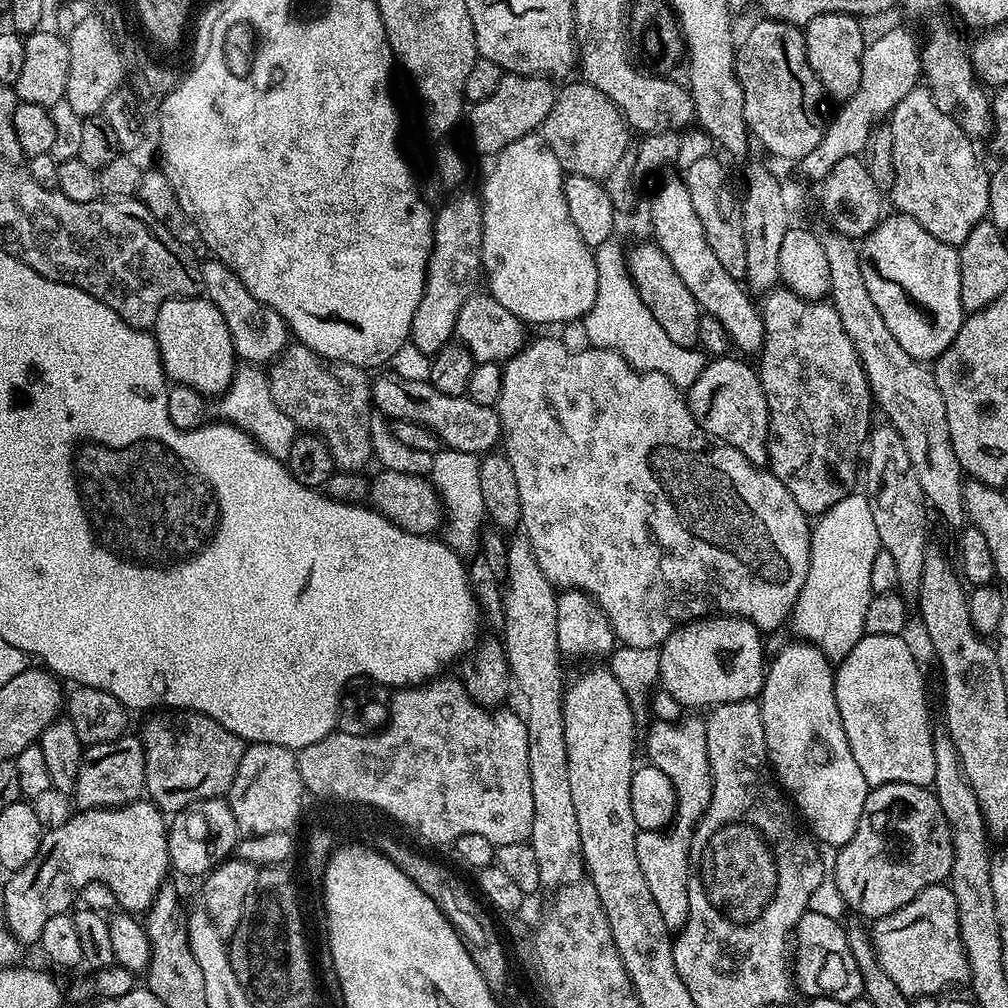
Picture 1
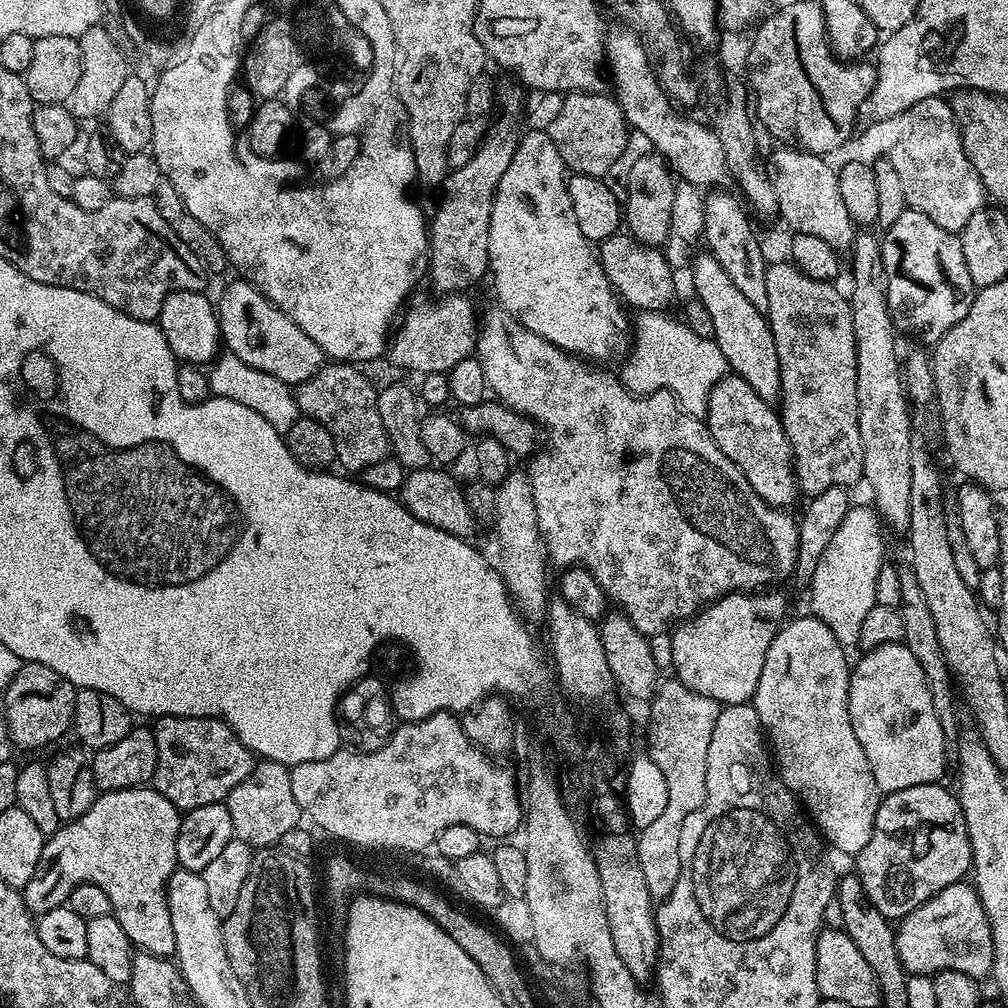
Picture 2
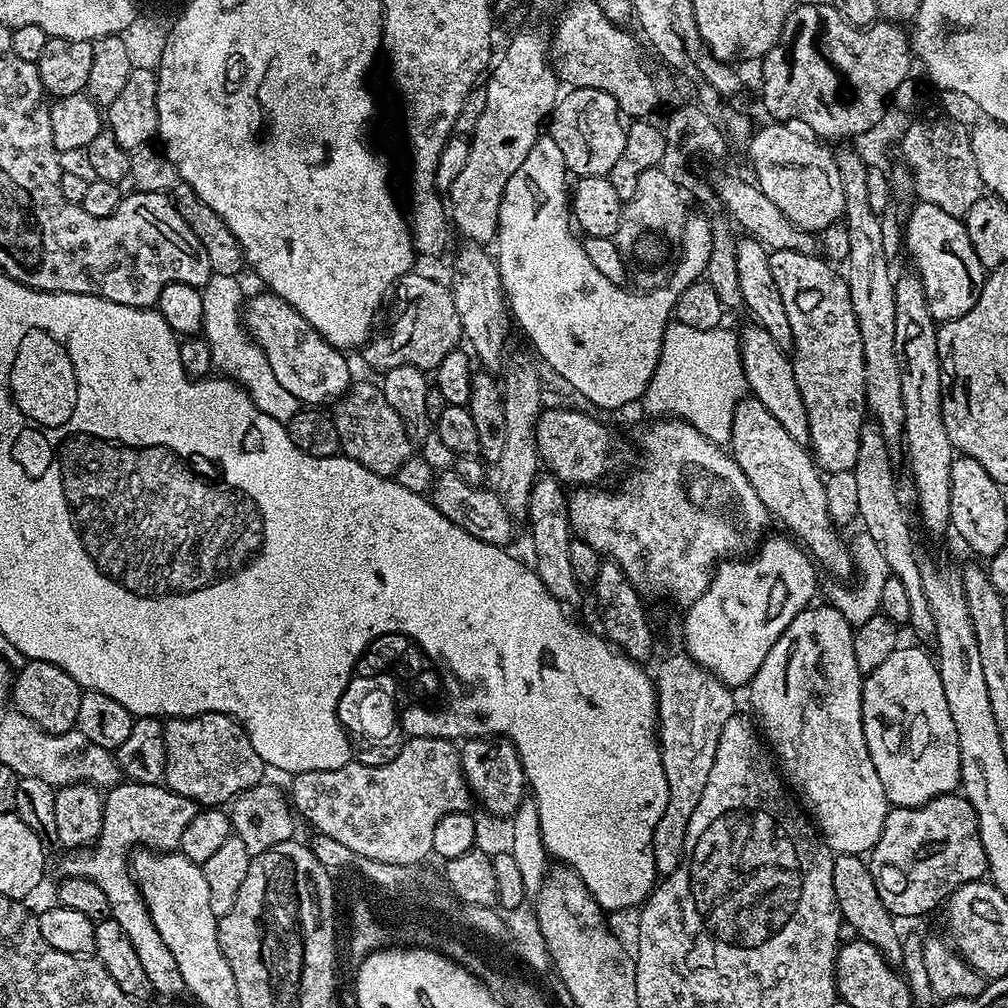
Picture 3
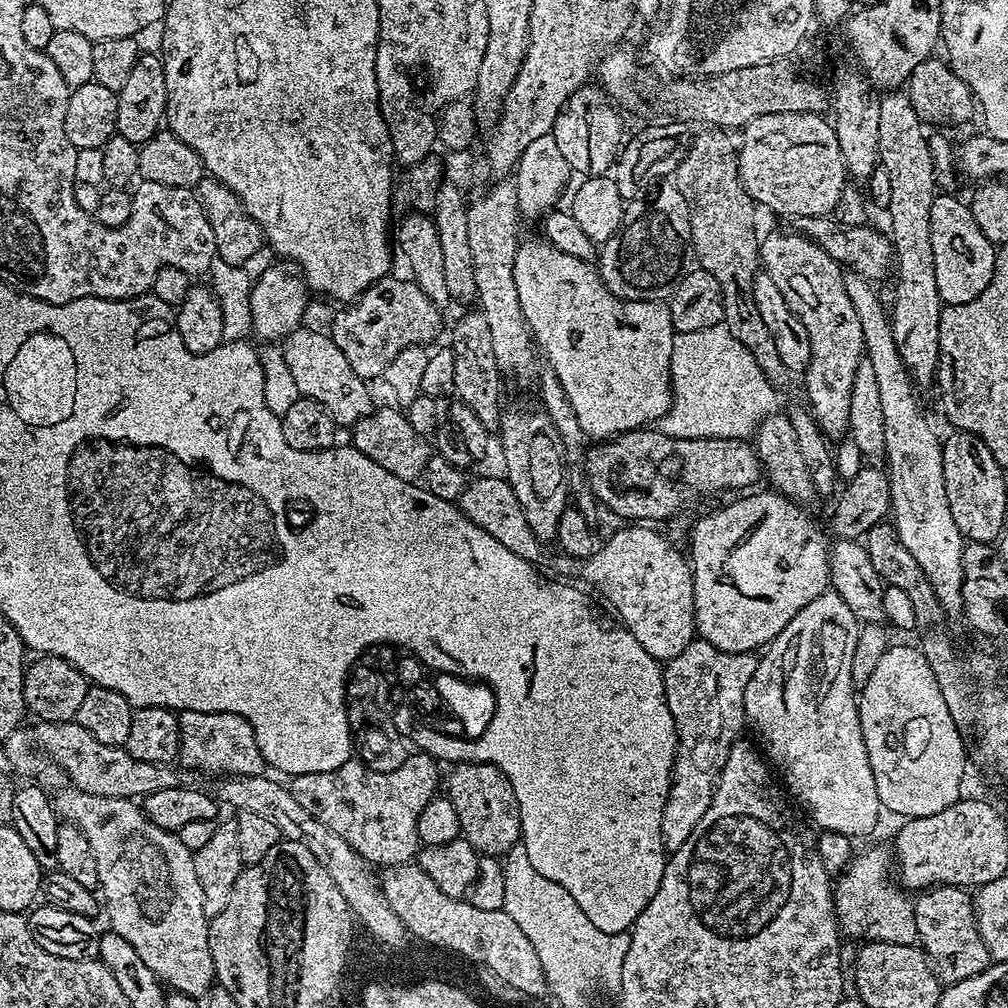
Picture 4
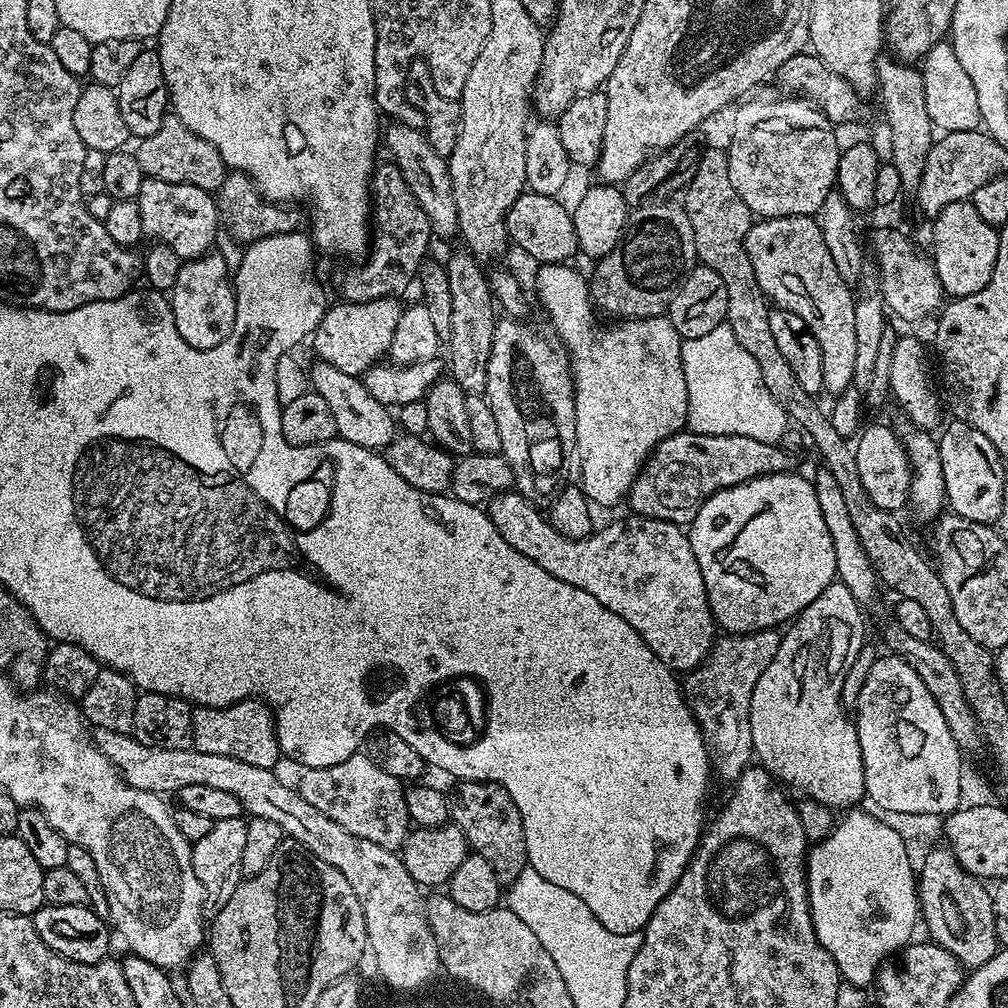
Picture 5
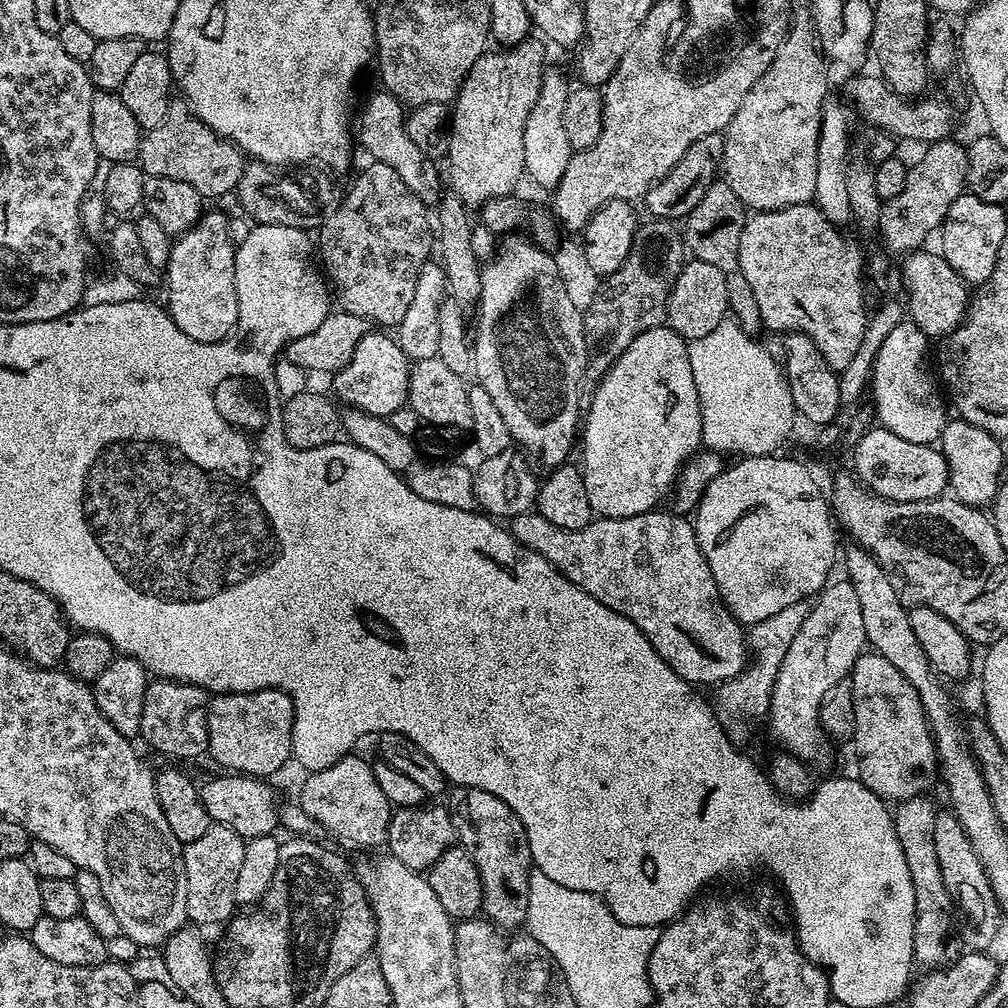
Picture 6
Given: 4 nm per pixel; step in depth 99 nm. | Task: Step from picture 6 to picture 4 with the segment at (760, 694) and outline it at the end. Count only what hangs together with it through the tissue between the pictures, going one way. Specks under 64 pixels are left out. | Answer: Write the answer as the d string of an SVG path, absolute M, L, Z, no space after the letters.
M694 638L678 658L663 665L666 702L676 727L676 761L660 827L665 853L674 853L684 845L710 806L716 780L722 766L726 766L726 754L730 754L732 743L741 739L740 731L746 728L746 682L754 678L756 661L753 653L723 652L710 646L710 642Z

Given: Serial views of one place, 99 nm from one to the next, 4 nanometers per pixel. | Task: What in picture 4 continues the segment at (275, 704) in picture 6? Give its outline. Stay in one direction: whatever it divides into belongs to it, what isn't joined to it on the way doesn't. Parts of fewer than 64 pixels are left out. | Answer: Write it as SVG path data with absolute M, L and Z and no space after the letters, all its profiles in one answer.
M182 712L180 717L180 755L179 763L185 769L193 768L196 772L213 772L216 778L229 776L262 776L266 765L262 758L262 750L254 738L254 730L246 718L229 712Z

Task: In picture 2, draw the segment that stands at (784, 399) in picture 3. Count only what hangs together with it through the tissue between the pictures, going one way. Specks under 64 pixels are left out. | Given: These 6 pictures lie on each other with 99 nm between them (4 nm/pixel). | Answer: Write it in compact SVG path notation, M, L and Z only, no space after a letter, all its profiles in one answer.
M711 254L697 255L691 261L692 288L695 299L706 306L710 319L714 321L714 334L718 350L726 358L729 369L740 376L758 394L758 398L769 402L780 399L780 363L778 362L778 346L774 346L774 334L768 325L768 317L753 306L747 298L734 286L734 281L726 270L722 270L719 262Z

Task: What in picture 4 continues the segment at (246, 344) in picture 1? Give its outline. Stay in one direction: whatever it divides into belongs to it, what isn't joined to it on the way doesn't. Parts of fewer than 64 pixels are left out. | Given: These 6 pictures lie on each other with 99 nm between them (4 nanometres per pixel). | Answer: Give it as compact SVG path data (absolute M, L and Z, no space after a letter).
M301 326L283 337L282 347L286 366L290 366L290 374L298 385L301 397L321 404L338 426L351 426L372 413L374 403L368 393L369 381L354 374L350 362L346 362L342 350L338 350L327 331L315 332L312 328Z

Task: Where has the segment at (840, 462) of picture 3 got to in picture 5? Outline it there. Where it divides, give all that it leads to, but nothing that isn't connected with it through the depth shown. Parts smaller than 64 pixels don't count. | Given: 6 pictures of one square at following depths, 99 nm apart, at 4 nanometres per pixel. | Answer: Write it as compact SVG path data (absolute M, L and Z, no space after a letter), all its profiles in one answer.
M774 216L771 218L760 218L753 223L752 228L746 234L744 239L744 249L746 254L750 254L750 266L754 266L754 278L758 278L758 286L764 291L764 295L777 308L785 308L794 314L798 314L798 318L802 318L802 322L806 322L806 326L810 326L810 330L814 334L814 338L818 338L818 346L822 350L822 382L824 383L824 392L829 397L835 398L847 388L853 387L852 375L854 374L854 358L856 356L856 335L854 334L854 299L853 289L842 278L842 274L838 274L837 268L834 266L834 258L830 258L830 250L826 250L826 238L822 238L822 230L816 225L815 219L811 216Z

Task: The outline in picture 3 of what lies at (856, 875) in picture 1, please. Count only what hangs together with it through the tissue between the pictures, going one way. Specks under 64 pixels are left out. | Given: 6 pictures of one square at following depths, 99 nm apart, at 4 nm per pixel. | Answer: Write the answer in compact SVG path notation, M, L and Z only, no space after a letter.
M949 794L934 798L917 808L893 807L882 826L882 834L878 838L878 842L871 850L870 867L872 869L872 877L874 878L874 886L878 886L878 895L882 897L886 910L890 910L893 916L897 918L903 918L903 916L924 916L927 912L934 911L936 907L937 911L947 901L948 897L951 896L952 892L958 890L958 886L962 886L966 882L983 880L989 871L986 850L982 850L982 838L978 834L978 818L974 814L974 806L970 806L970 802L963 794Z

